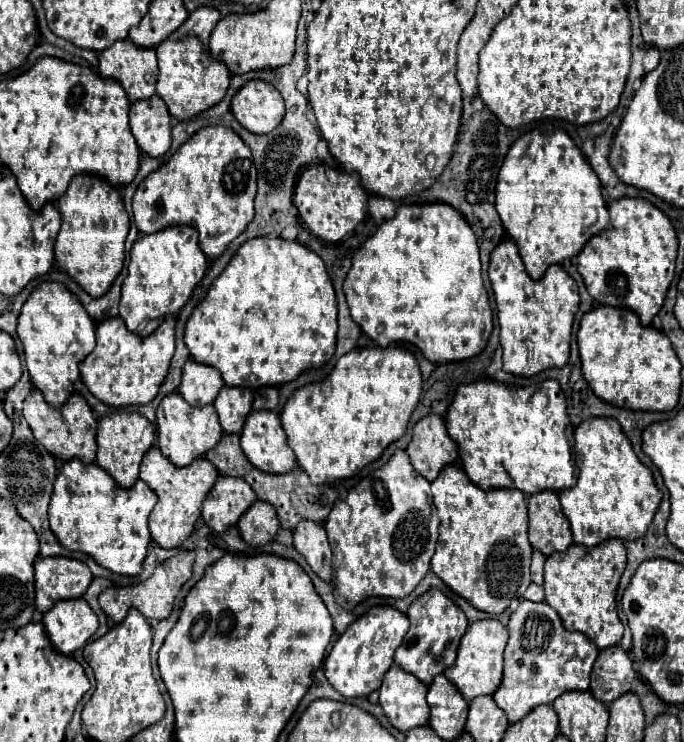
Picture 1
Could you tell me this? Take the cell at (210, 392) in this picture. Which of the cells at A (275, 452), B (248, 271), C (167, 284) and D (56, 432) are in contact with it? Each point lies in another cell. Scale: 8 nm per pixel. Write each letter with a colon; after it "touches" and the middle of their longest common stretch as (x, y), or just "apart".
A: apart
B: touches (211, 366)
C: apart
D: apart

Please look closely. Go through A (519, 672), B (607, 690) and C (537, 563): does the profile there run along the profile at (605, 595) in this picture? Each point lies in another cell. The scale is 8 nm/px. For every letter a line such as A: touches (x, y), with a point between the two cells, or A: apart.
A: touches (568, 628)
B: touches (609, 646)
C: touches (542, 571)

